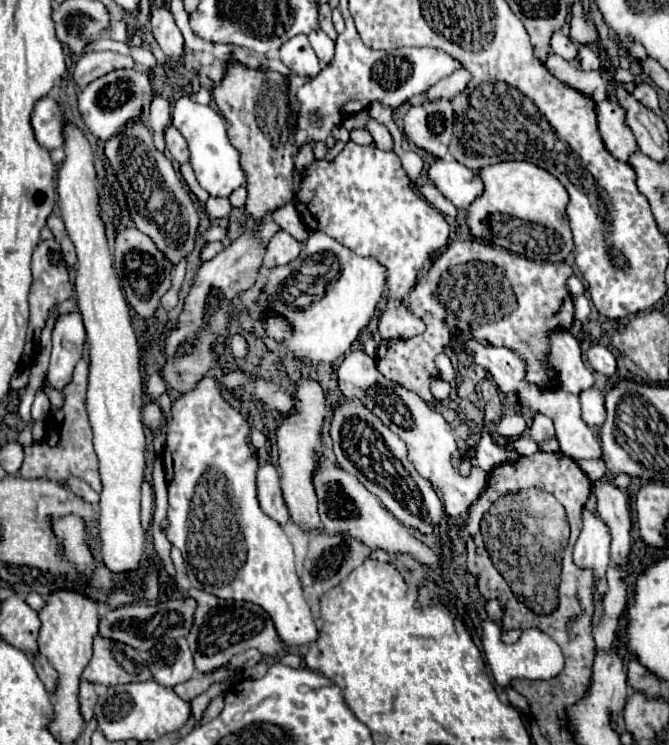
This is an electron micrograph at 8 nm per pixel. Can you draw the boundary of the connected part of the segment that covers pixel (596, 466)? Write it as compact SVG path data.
M578 460L578 464L580 464L580 468L586 472L586 476L590 480L598 480L598 478L604 476L606 468L604 468L602 460Z

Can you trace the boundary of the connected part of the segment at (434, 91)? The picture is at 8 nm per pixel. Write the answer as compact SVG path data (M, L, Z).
M460 68L460 70L456 70L454 74L450 74L448 78L444 78L444 80L440 80L438 84L434 84L428 92L424 92L422 96L416 96L416 98L412 98L412 100L408 100L410 104L420 104L424 98L448 98L448 100L452 100L456 94L460 94L464 88L466 88L466 84L468 84L468 80L470 80L472 76L470 76L470 72L466 70L466 68Z

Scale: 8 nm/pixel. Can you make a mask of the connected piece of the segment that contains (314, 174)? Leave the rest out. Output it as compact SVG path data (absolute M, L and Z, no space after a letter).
M352 140L346 142L344 150L328 162L326 158L316 160L304 168L298 176L298 188L296 188L296 198L294 206L302 218L302 222L310 230L320 230L328 234L330 238L338 240L340 244L348 246L360 256L372 256L380 264L388 268L388 294L390 302L386 312L380 316L378 332L384 338L412 338L420 332L424 332L424 322L420 318L414 318L410 312L404 308L404 284L414 284L416 274L420 272L422 264L426 258L430 258L434 252L438 252L442 246L448 242L450 226L446 218L430 206L414 188L412 180L408 178L406 170L402 168L402 162L394 150L380 150L376 144L360 146L354 144Z

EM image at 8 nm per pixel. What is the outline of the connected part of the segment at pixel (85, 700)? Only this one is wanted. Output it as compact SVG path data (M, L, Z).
M84 682L80 684L80 692L78 692L78 700L80 700L80 714L84 718L84 722L90 722L92 716L94 716L94 706L96 706L96 692L94 692L94 686L90 682Z

